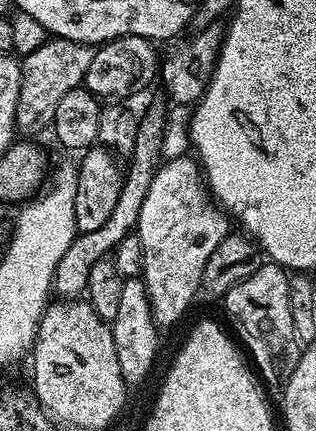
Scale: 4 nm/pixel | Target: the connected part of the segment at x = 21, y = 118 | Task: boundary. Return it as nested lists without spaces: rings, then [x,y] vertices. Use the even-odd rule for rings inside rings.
[[[55,37],[47,41],[49,43],[34,48],[22,59],[22,85],[16,110],[16,126],[21,132],[51,128],[52,118],[54,113],[58,113],[62,97],[81,86],[86,77],[86,69],[90,69],[93,48],[89,44]]]

